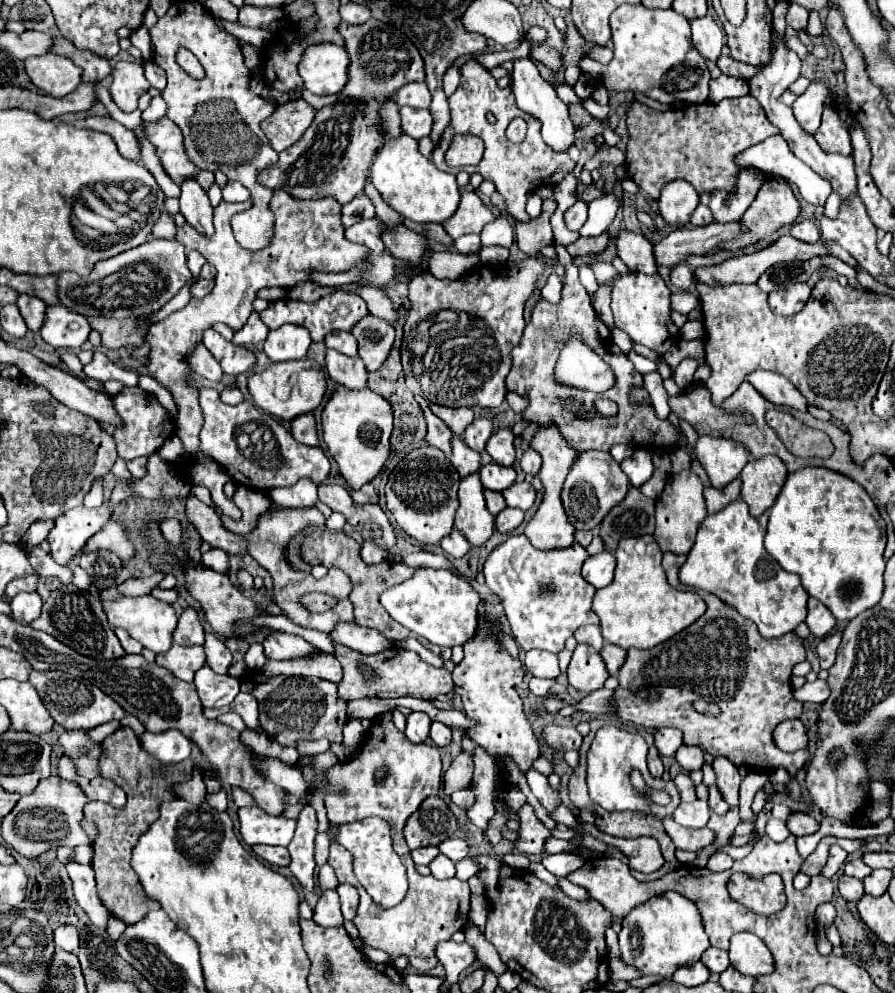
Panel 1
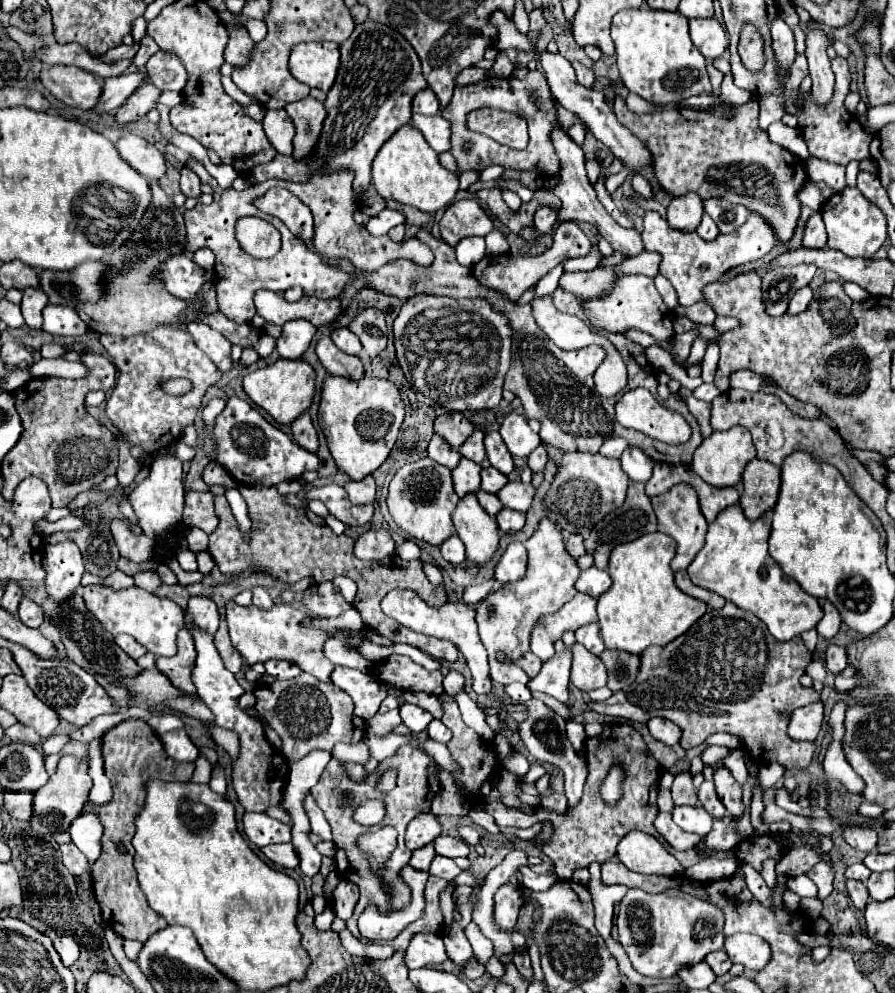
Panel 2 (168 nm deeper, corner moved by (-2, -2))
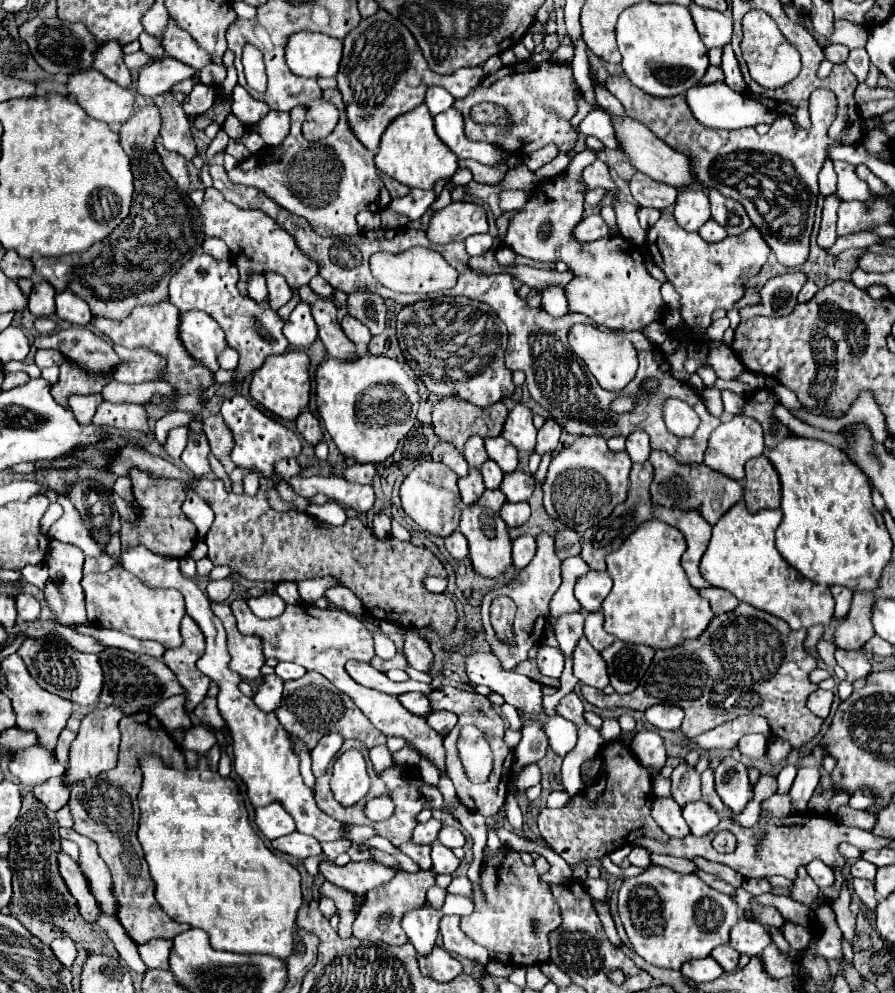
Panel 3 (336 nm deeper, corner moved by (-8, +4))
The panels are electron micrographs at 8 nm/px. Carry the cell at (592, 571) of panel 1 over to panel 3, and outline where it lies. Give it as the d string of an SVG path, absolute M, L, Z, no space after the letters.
M587 572L577 580L575 598L587 612L597 612L611 592L611 576L607 572Z

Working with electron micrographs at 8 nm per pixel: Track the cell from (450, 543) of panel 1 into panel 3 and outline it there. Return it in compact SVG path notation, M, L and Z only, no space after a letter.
M453 532L451 536L447 536L447 538L445 538L445 548L447 548L449 554L451 554L453 558L457 558L457 560L463 560L463 558L467 556L467 552L469 552L467 540L465 540L465 536L463 536L461 532Z

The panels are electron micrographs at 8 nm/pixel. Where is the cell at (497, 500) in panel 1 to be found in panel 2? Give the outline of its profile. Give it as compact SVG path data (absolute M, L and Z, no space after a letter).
M477 490L477 498L479 498L479 504L485 508L485 512L489 516L497 516L499 510L503 508L503 504L499 502L499 498L491 492L485 492L485 490Z

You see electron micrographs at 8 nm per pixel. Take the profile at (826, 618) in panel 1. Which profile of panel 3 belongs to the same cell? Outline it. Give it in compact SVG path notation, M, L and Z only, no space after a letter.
M831 586L831 594L835 598L835 618L843 618L849 612L853 592L843 586Z

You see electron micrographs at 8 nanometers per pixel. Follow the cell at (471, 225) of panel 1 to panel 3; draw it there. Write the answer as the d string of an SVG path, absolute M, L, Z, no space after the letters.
M451 202L431 216L427 238L435 244L463 242L467 236L487 232L487 216L483 206L473 202Z

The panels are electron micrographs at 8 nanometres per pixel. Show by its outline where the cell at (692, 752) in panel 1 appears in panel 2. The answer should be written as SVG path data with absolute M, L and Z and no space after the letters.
M707 746L707 748L701 752L701 760L703 760L705 766L715 766L715 764L719 764L727 754L729 754L729 750L723 748L723 746Z

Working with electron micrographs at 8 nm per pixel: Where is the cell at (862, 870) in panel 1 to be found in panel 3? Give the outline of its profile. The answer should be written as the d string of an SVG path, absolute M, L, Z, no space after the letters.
M859 858L857 862L851 864L851 876L853 878L865 878L865 880L875 880L875 872L877 872L877 866Z

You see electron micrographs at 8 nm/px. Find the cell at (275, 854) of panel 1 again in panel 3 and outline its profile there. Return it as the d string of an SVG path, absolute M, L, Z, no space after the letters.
M293 832L293 834L287 834L287 836L275 838L271 842L271 846L275 850L283 852L283 854L289 854L289 856L295 856L295 858L301 858L301 860L321 854L321 844L313 836L307 836L307 834L301 834L301 832Z

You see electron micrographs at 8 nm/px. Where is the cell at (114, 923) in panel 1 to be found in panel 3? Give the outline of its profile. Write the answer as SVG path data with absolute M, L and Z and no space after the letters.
M157 938L157 940L151 940L143 946L139 946L139 954L149 968L165 968L167 970L169 968L171 946L173 946L173 940Z

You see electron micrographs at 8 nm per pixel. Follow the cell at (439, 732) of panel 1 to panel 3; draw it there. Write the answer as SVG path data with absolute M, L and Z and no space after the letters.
M439 710L439 712L431 712L427 716L427 722L433 730L437 730L439 734L447 736L451 732L451 728L457 724L457 716L449 710Z

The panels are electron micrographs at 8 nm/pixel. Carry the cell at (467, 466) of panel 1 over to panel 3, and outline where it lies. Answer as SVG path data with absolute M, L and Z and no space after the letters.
M471 468L467 478L459 478L459 490L461 490L461 502L465 506L475 504L479 500L479 496L485 492L485 486L477 468Z

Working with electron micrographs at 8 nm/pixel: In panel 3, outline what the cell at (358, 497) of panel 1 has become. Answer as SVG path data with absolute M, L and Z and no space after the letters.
M355 462L353 466L345 468L343 478L349 480L349 482L357 482L357 484L371 484L373 474L375 474L375 464L359 464L359 462Z

